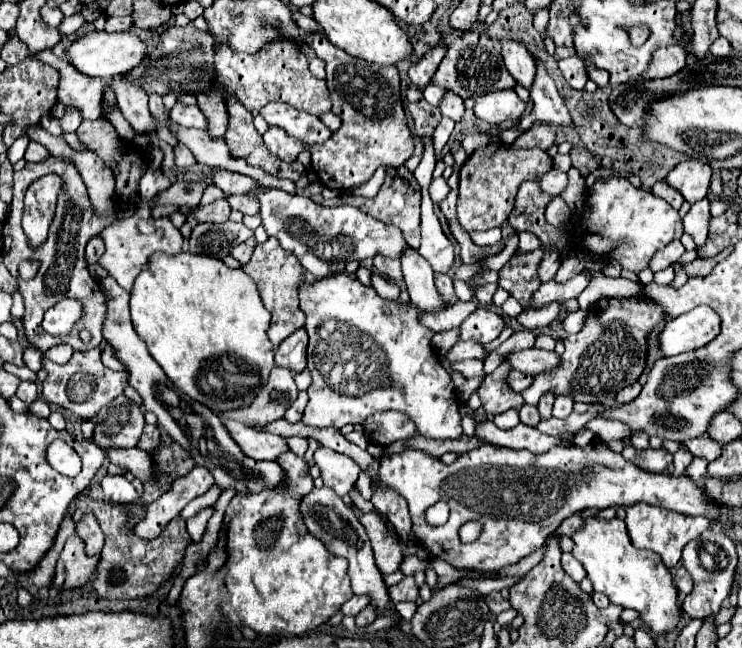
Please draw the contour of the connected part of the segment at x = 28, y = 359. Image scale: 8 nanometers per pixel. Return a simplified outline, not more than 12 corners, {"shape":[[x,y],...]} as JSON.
{"shape":[[24,350],[24,364],[38,372],[42,368],[42,352]]}

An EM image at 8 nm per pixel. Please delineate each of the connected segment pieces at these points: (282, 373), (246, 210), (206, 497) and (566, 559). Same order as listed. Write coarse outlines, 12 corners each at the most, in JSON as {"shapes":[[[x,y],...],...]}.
{"shapes":[[[274,366],[250,406],[224,412],[250,428],[262,428],[290,408],[292,372]],[[252,194],[228,196],[232,210],[258,214],[260,204]],[[214,484],[206,494],[194,498],[182,518],[196,516],[200,510],[212,506],[222,488]],[[562,554],[562,568],[574,582],[586,578],[572,554]]]}

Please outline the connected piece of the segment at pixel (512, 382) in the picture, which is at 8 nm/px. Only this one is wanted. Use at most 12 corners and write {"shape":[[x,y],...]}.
{"shape":[[510,370],[506,384],[514,392],[526,390],[532,376]]}

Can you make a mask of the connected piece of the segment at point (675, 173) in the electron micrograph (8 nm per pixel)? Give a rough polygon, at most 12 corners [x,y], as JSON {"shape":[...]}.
{"shape":[[680,162],[666,178],[690,204],[706,198],[712,168]]}

